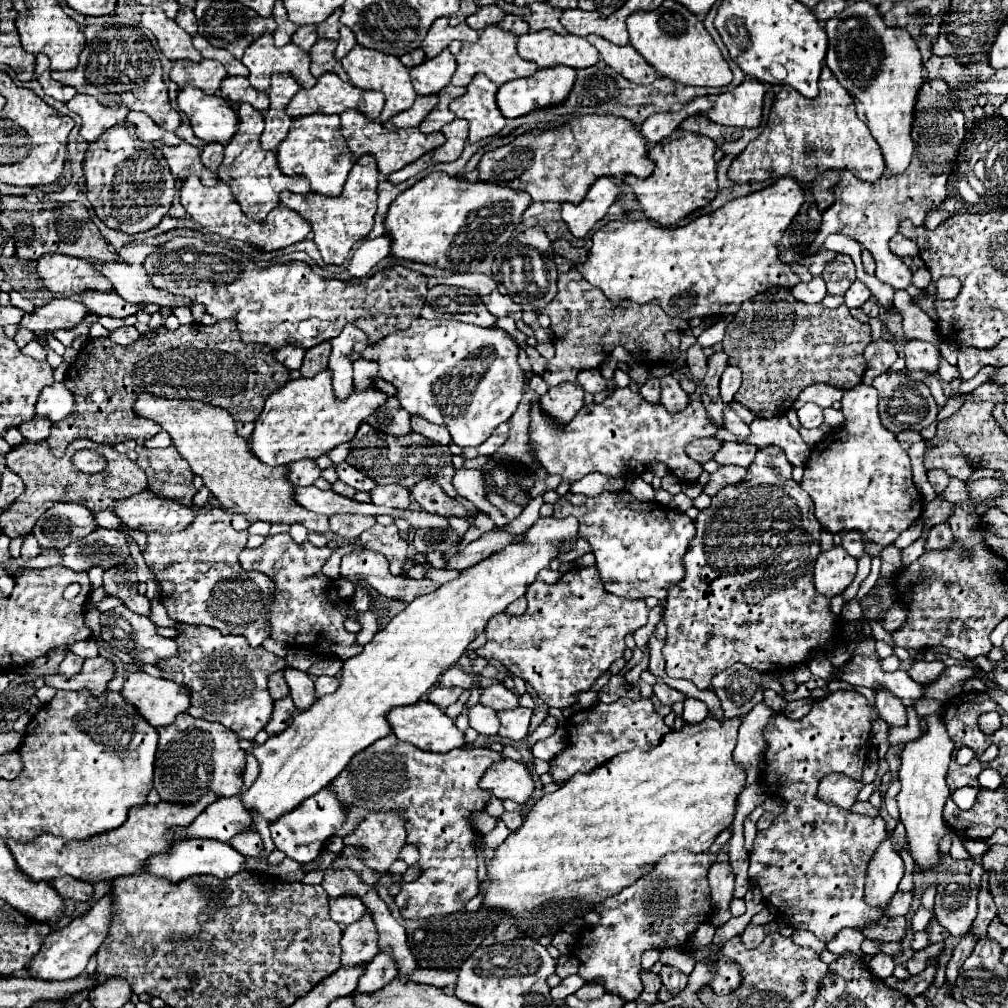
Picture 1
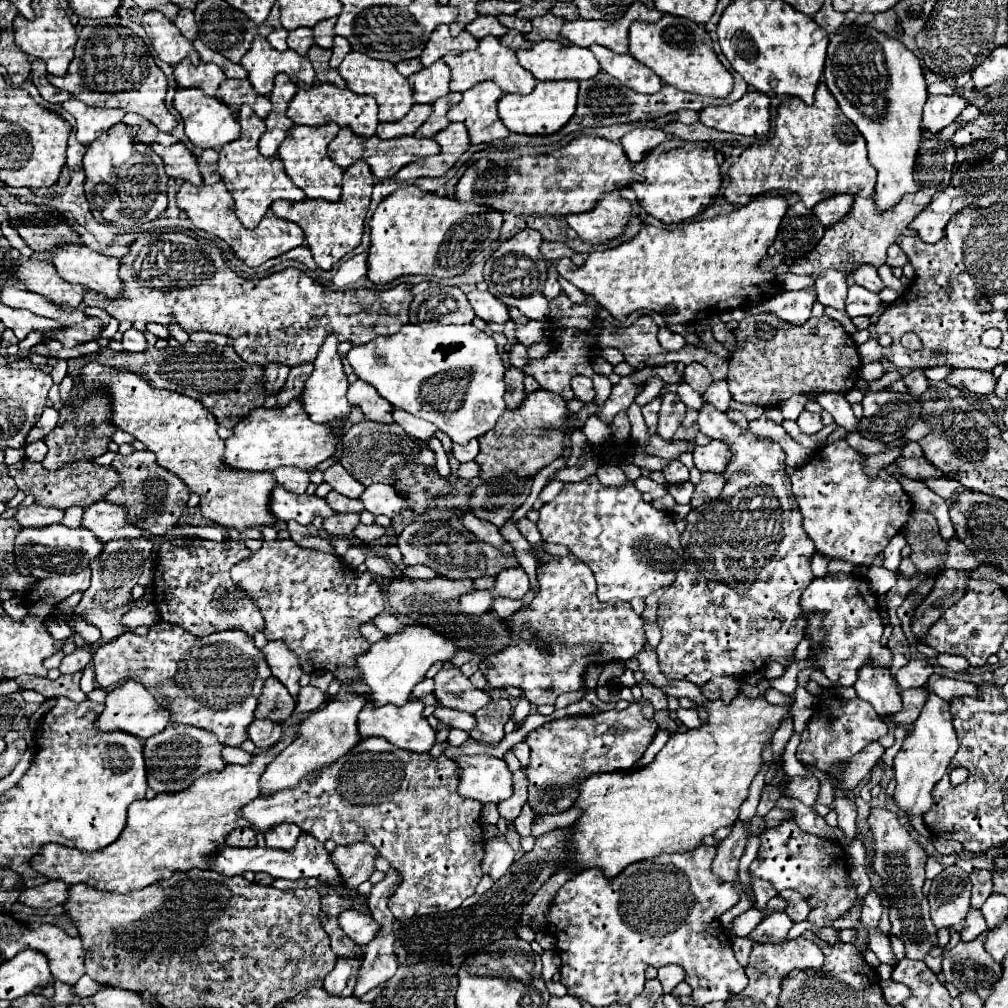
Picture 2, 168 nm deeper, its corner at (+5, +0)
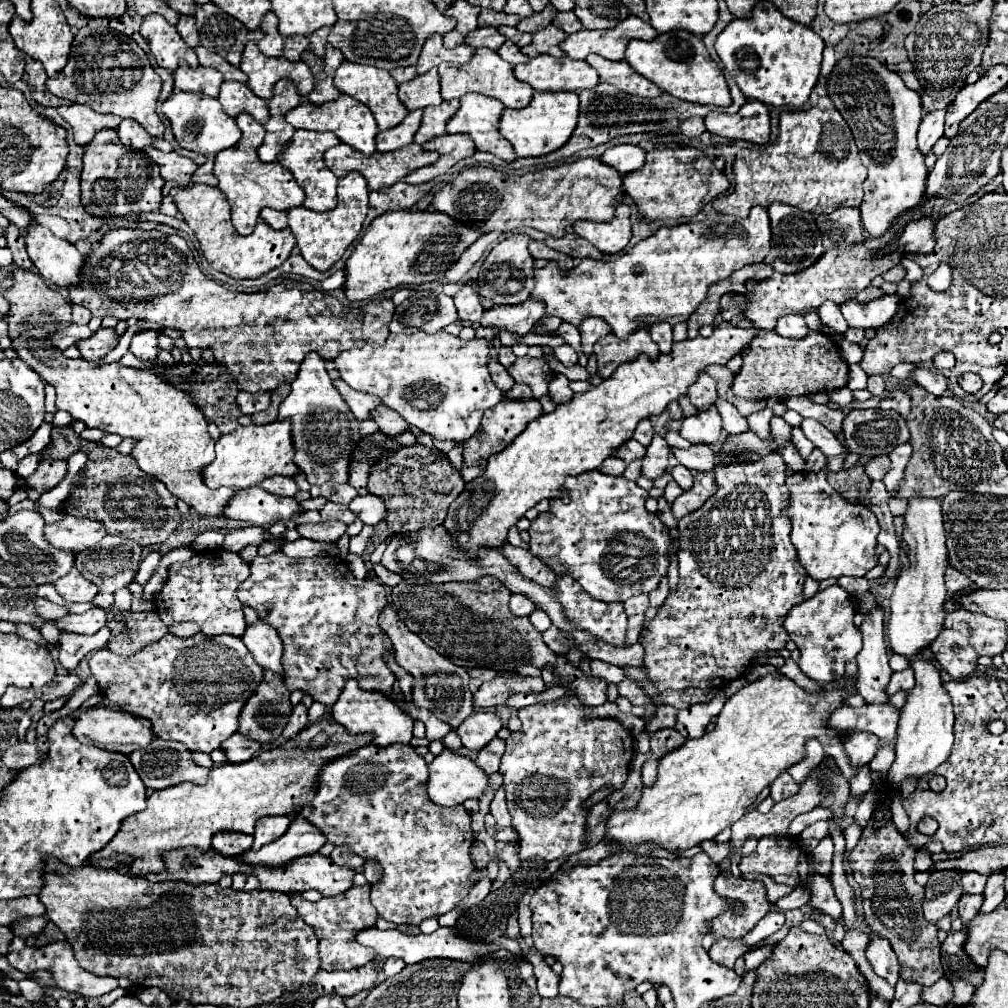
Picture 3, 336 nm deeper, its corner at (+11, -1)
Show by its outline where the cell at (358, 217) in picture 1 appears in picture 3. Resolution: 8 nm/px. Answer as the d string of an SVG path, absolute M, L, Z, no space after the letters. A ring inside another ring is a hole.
M351 171L345 177L341 177L337 193L339 193L339 205L331 211L325 211L325 213L317 213L317 211L311 211L305 207L293 207L293 209L285 209L285 211L277 211L277 209L263 209L261 211L261 219L267 225L271 225L273 229L289 227L293 231L301 255L317 271L327 271L333 263L337 263L343 257L345 249L359 237L363 221L367 217L369 187L367 187L367 181L361 173Z

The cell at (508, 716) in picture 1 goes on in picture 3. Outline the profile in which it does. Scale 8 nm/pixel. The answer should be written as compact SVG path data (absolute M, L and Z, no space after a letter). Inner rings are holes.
M477 709L473 715L469 715L459 727L457 735L463 737L463 745L471 751L483 749L491 739L497 737L497 731L503 727L503 721L493 713L485 709Z

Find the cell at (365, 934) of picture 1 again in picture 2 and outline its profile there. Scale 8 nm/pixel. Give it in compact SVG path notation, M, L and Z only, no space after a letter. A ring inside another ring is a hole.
M339 958L335 968L325 978L325 992L333 992L333 996L353 996L359 966L359 958Z

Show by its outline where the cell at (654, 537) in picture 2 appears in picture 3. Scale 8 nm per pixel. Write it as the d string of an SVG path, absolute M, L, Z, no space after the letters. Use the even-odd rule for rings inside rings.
M587 471L573 479L569 479L563 489L561 497L551 499L551 509L541 513L537 519L531 521L529 527L529 551L543 559L553 571L557 569L571 569L571 575L579 581L579 585L591 593L593 599L611 603L611 601L627 601L633 595L653 591L659 581L667 575L669 567L669 545L671 537L667 527L659 521L655 513L645 509L647 491L641 489L635 481L625 477L605 475L601 471Z

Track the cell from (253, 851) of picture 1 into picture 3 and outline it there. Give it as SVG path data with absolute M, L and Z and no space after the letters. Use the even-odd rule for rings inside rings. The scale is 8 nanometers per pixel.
M219 833L219 837L213 837L213 849L221 855L235 857L239 853L245 853L253 845L253 835L247 833Z

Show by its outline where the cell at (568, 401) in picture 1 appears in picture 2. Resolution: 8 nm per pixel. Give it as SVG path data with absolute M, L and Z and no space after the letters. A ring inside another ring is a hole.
M535 390L525 396L519 408L507 410L501 420L497 420L497 428L491 428L485 436L479 438L481 452L477 454L475 462L479 464L481 480L489 480L501 476L505 472L519 472L523 474L537 474L543 466L553 462L563 452L563 428L567 414L567 402L545 390Z

